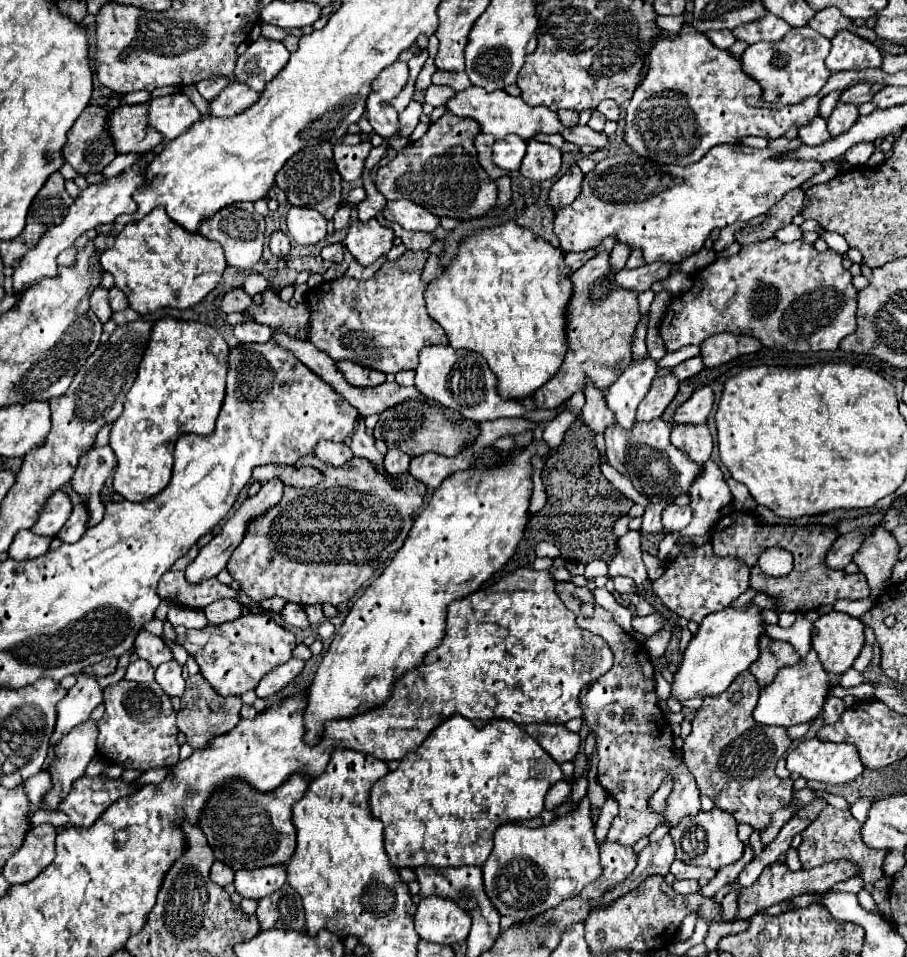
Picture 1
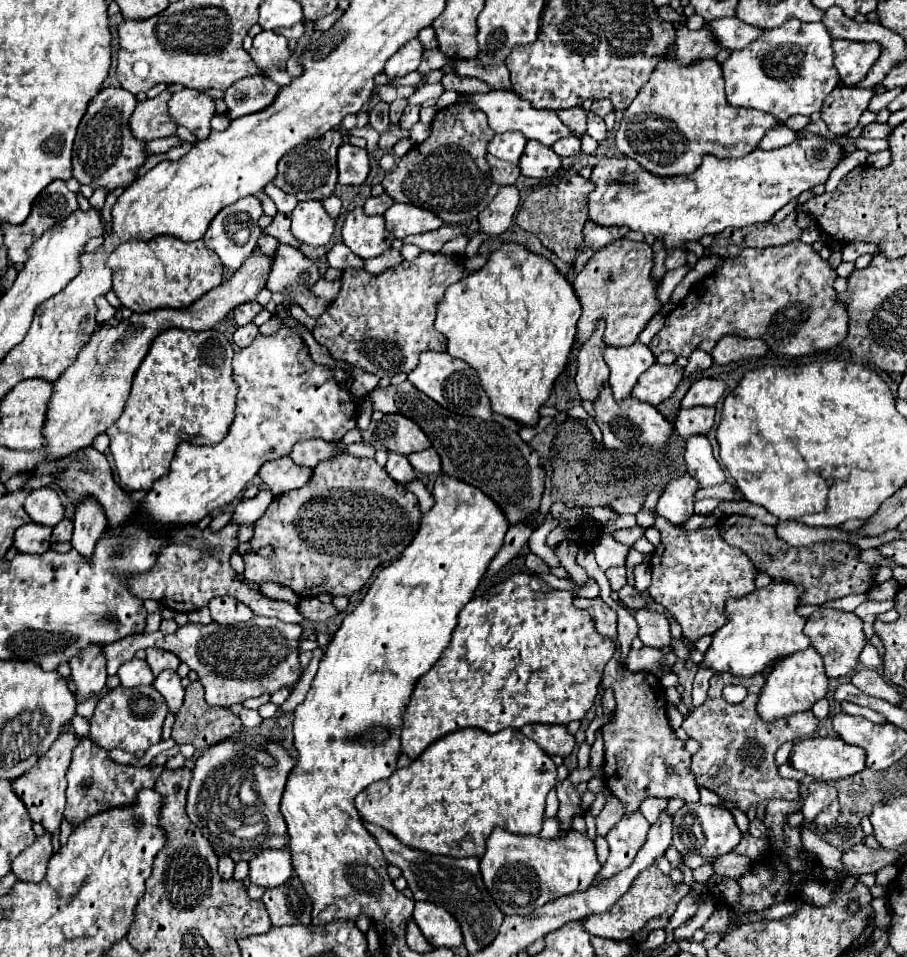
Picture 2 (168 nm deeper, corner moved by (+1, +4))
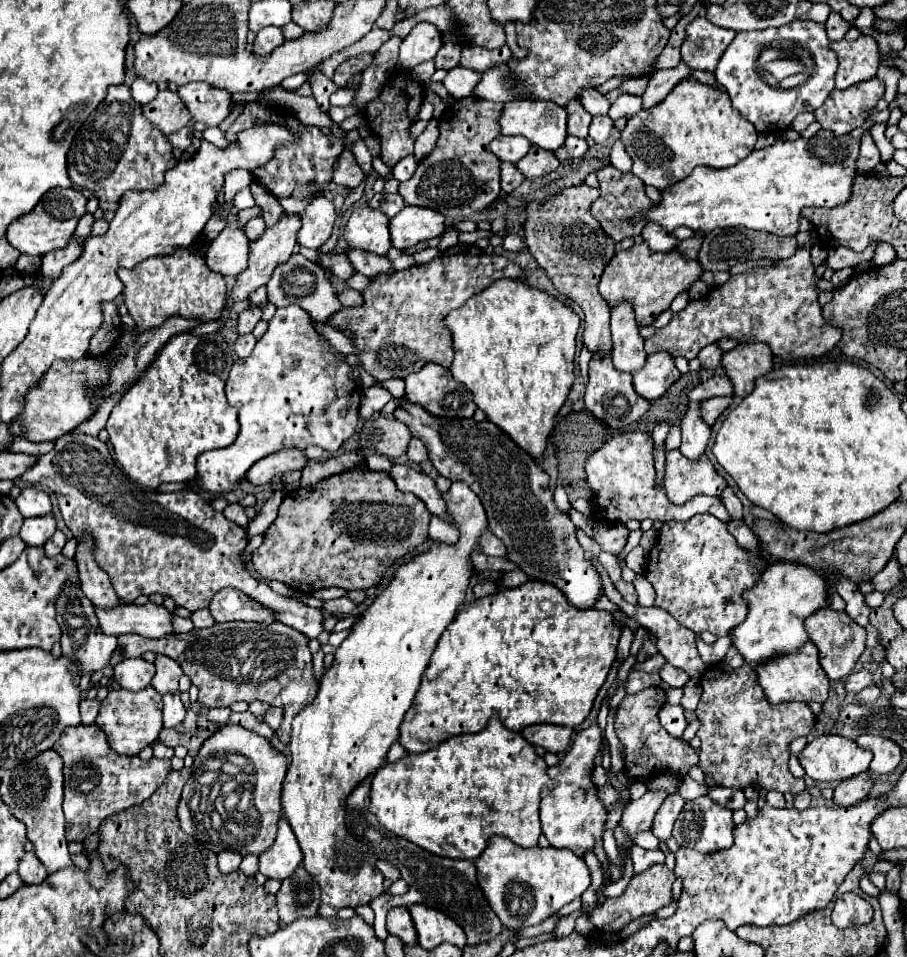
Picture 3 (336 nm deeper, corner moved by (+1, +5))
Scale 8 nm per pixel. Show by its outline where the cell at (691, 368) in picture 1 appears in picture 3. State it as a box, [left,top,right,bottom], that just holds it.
[698,343,722,369]

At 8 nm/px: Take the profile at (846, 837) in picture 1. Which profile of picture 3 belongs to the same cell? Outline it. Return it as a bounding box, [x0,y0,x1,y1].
[834,773,872,805]

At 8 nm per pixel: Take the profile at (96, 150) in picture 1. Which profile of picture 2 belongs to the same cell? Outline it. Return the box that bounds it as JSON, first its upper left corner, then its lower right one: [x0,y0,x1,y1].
[72,88,146,194]

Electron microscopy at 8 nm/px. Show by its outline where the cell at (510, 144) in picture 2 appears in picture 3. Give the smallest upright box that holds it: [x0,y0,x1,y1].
[490,135,530,163]

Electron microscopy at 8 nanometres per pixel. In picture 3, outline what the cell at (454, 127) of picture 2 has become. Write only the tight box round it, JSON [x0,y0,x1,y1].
[398,97,502,221]

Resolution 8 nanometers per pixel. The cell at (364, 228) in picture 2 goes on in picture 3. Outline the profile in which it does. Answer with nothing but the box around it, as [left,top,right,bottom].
[344,207,392,255]

